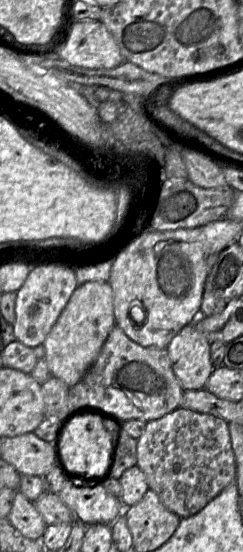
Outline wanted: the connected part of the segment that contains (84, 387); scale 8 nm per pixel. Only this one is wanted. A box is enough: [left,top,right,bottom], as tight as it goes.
[68,325,184,422]

